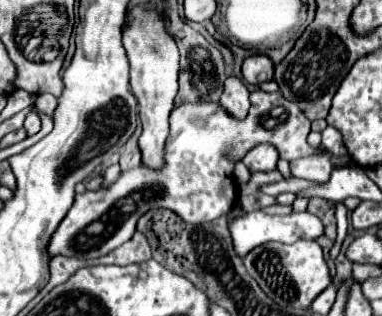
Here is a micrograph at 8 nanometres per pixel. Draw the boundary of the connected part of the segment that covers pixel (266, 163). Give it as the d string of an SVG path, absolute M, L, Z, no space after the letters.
M259 143L259 147L253 147L251 151L247 151L247 155L243 157L243 163L249 167L251 173L255 173L255 171L275 169L277 159L279 159L279 153L275 147L267 143Z

